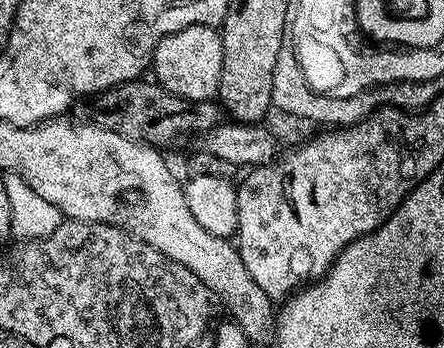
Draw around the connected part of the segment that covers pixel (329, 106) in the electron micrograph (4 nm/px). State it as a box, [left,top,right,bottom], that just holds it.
[274,39,380,127]

